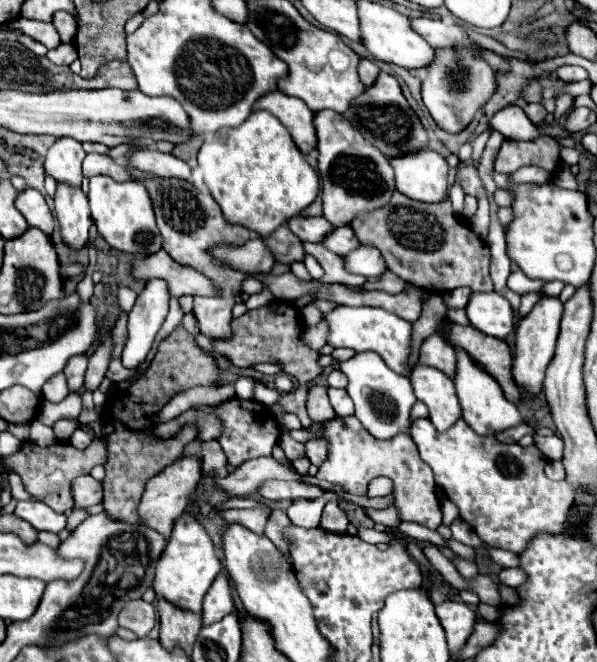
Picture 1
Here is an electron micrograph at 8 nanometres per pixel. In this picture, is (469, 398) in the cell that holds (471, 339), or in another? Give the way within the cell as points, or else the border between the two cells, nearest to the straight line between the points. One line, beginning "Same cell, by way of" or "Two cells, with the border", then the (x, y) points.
Two cells, with the border (454, 345), (464, 348), (464, 351), (467, 351), (470, 357), (482, 369), (485, 369), (498, 381), (506, 399), (510, 403), (517, 405)

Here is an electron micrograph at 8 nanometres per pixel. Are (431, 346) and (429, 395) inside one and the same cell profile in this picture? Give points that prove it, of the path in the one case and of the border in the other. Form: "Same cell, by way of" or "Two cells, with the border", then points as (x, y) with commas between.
Two cells, with the border (419, 362), (424, 365), (430, 365), (430, 367), (441, 368), (441, 370), (446, 372), (446, 375), (453, 378)

